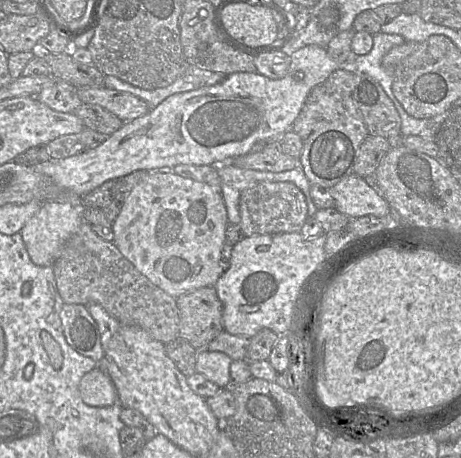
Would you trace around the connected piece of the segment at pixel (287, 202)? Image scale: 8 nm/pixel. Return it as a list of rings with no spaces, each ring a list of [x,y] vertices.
[[[259,182],[240,195],[240,227],[246,237],[300,232],[308,216],[304,194],[290,182]]]

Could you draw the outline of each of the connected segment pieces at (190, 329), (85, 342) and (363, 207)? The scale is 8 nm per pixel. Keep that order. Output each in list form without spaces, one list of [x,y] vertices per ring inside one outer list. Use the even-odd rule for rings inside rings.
[[[203,287],[188,292],[177,299],[177,306],[180,313],[179,337],[187,340],[197,351],[206,349],[206,346],[224,331],[223,305],[215,287]]]
[[[64,303],[60,319],[66,341],[75,351],[97,363],[104,358],[98,325],[86,306]]]
[[[355,173],[342,179],[329,191],[335,201],[334,208],[350,219],[366,215],[384,217],[390,213],[388,202]]]

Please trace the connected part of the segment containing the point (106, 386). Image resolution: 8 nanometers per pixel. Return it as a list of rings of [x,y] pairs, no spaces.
[[[98,366],[83,376],[79,391],[83,402],[92,407],[111,406],[119,400],[113,381]]]

